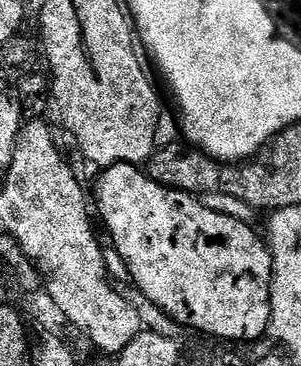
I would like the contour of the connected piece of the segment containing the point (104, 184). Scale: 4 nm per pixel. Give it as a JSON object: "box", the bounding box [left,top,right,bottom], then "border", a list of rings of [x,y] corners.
{"box":[93,162,271,342],"border":[[[122,162],[121,164],[113,164],[112,166],[106,167],[102,171],[103,174],[99,178],[99,183],[95,186],[95,198],[93,194],[93,202],[99,205],[99,214],[103,217],[103,222],[107,225],[107,230],[111,233],[111,242],[115,245],[115,250],[119,253],[119,258],[121,261],[127,265],[127,270],[131,273],[130,281],[133,283],[134,287],[139,289],[141,292],[145,294],[149,298],[149,300],[153,300],[154,304],[164,310],[164,312],[168,313],[169,316],[173,318],[175,321],[179,321],[183,326],[190,328],[192,331],[200,330],[203,334],[212,334],[215,337],[215,340],[230,340],[232,342],[258,342],[260,339],[264,337],[263,333],[266,335],[268,333],[269,327],[271,325],[271,251],[264,239],[261,237],[260,231],[259,234],[255,231],[256,227],[254,225],[247,225],[242,223],[241,220],[235,220],[231,216],[221,215],[220,212],[209,211],[207,208],[203,208],[202,204],[199,203],[198,197],[194,194],[186,194],[185,192],[181,192],[180,190],[171,190],[167,186],[162,186],[161,184],[157,184],[154,180],[148,176],[139,166],[130,166],[129,164],[125,164]]]}

